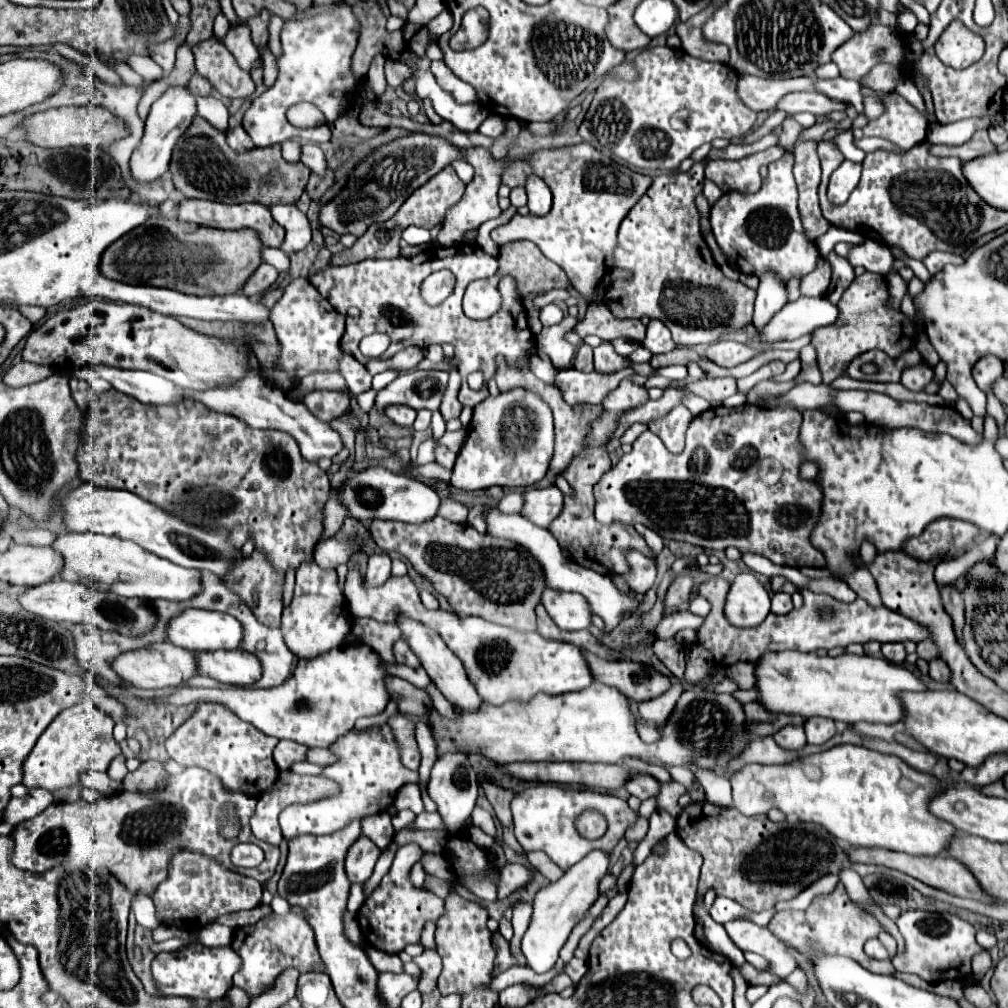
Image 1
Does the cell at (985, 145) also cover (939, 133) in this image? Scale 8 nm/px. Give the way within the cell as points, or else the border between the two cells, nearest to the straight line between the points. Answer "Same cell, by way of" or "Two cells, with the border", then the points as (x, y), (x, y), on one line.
Two cells, with the border (930, 144), (944, 144), (950, 147), (957, 147), (968, 142), (975, 132), (988, 130)

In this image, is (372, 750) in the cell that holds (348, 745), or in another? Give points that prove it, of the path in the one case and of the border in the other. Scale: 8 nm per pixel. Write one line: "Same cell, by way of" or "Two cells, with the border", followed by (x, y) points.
Same cell, by way of (360, 746)

